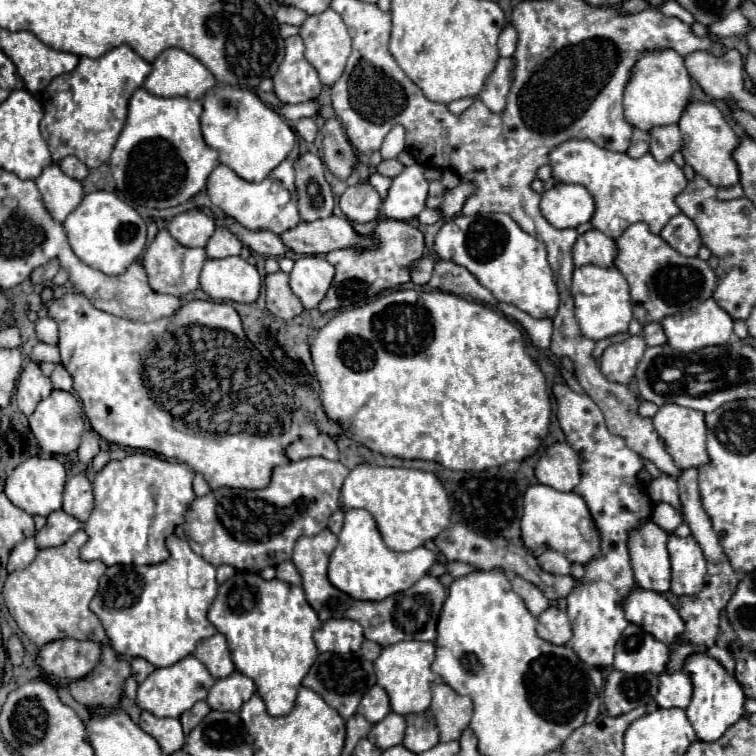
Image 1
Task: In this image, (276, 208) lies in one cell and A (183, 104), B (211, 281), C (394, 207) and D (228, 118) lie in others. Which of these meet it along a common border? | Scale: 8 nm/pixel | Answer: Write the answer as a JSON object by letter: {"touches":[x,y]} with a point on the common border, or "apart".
{"A":{"touches":[209,175]},"B":"apart","C":"apart","D":{"touches":[253,181]}}

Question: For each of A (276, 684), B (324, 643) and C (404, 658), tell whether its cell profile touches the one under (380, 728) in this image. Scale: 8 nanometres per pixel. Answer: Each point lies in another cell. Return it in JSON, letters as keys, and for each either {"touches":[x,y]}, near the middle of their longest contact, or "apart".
{"A":"apart","B":"apart","C":{"touches":[398,713]}}

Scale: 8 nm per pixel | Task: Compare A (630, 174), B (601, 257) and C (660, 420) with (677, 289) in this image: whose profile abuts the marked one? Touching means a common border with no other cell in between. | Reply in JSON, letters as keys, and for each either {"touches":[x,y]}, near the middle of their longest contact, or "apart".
{"A":{"touches":[636,223]},"B":{"touches":[617,253]},"C":"apart"}

